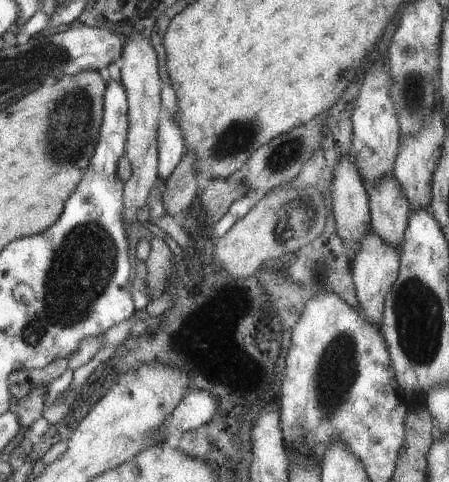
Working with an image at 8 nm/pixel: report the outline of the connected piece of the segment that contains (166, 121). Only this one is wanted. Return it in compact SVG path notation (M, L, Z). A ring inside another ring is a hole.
M173 116L159 117L157 135L157 173L160 182L167 179L185 150L182 131L177 127Z

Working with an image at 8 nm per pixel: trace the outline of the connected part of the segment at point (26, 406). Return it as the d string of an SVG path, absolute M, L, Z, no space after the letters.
M35 386L35 390L31 390L31 392L23 396L23 398L17 399L13 414L15 414L17 420L19 420L21 431L17 432L17 435L13 436L12 440L9 440L6 447L7 452L13 451L13 449L19 446L19 442L23 439L27 428L41 417L45 397L45 387Z

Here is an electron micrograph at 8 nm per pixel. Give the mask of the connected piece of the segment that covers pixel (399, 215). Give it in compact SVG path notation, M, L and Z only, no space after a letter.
M392 174L382 176L368 192L372 232L383 243L400 248L410 208L397 180Z

